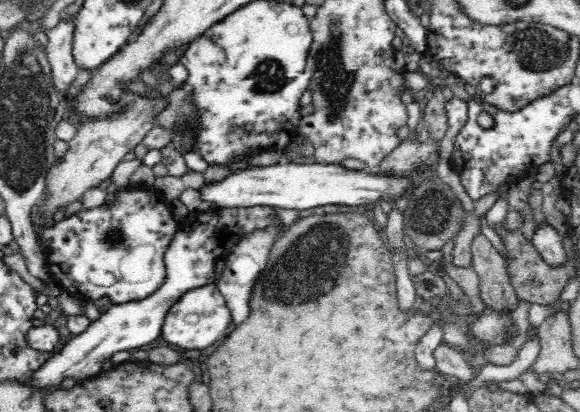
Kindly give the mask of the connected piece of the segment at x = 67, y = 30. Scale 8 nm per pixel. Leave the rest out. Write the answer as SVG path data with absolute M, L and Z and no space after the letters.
M74 16L60 20L57 26L45 31L48 36L46 54L52 69L54 86L66 99L72 94L70 84L79 75L80 69L74 62L72 48L74 33Z

